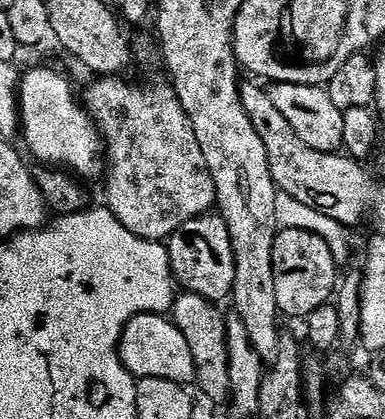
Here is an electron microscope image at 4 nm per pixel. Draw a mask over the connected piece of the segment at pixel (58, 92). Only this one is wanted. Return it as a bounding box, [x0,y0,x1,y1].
[19,66,105,179]

